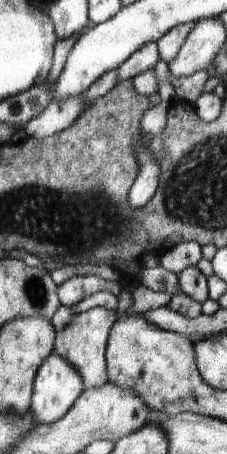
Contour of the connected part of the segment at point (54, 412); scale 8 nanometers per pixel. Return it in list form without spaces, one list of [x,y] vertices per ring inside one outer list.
[[[52,352],[46,361],[38,368],[33,383],[32,399],[30,403],[30,413],[36,419],[35,426],[50,425],[55,421],[60,421],[66,413],[72,409],[74,403],[84,391],[84,381],[78,375],[78,371],[57,353]]]

